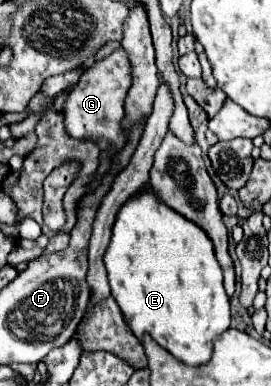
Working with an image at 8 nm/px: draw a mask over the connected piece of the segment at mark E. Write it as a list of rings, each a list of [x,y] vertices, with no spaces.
[[[144,186],[118,210],[104,264],[112,296],[138,338],[148,332],[190,366],[210,360],[212,342],[230,326],[230,302],[214,246],[202,228],[166,208],[154,190]]]

